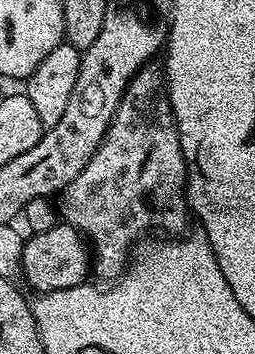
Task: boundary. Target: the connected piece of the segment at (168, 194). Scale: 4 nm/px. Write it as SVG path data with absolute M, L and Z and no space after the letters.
M143 66L130 81L102 145L98 145L78 177L74 177L74 181L70 181L70 185L62 192L63 222L69 223L84 236L90 248L91 266L104 281L115 281L124 274L138 240L147 236L155 223L165 227L168 233L183 232L188 219L190 223L190 215L186 210L186 164L178 129L170 109L164 72L159 66L152 66Z

